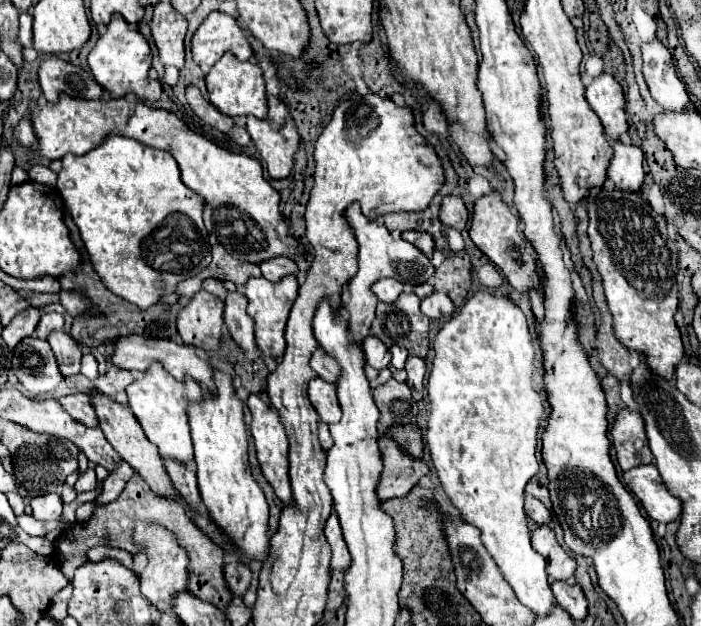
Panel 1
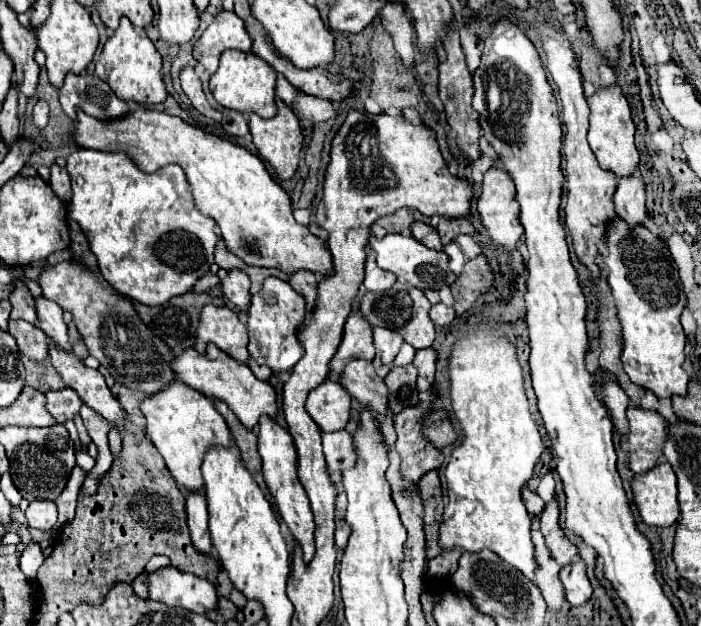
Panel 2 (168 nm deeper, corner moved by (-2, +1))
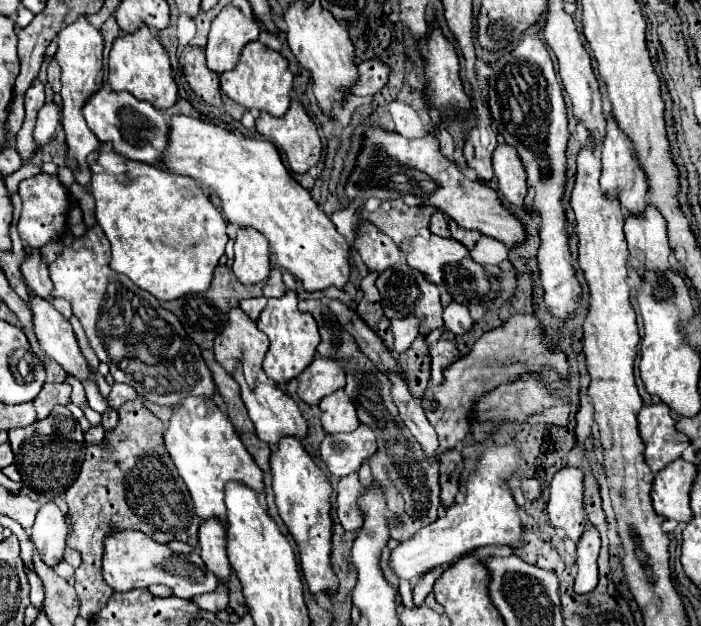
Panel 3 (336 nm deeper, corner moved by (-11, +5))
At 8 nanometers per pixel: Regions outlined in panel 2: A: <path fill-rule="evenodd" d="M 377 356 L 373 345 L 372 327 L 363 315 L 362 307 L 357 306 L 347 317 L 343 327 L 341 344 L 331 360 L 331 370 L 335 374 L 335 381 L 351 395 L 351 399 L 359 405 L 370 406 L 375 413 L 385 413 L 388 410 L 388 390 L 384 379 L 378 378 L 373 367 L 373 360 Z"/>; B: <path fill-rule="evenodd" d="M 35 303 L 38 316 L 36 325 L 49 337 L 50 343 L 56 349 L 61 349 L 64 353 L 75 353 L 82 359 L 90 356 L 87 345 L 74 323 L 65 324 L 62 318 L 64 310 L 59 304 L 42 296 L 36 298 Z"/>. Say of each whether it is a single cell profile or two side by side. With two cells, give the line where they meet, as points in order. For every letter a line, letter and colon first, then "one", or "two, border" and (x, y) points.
A: two, border (371, 363), (366, 359), (352, 358), (335, 375)
B: two, border (68, 325), (67, 334), (72, 352)

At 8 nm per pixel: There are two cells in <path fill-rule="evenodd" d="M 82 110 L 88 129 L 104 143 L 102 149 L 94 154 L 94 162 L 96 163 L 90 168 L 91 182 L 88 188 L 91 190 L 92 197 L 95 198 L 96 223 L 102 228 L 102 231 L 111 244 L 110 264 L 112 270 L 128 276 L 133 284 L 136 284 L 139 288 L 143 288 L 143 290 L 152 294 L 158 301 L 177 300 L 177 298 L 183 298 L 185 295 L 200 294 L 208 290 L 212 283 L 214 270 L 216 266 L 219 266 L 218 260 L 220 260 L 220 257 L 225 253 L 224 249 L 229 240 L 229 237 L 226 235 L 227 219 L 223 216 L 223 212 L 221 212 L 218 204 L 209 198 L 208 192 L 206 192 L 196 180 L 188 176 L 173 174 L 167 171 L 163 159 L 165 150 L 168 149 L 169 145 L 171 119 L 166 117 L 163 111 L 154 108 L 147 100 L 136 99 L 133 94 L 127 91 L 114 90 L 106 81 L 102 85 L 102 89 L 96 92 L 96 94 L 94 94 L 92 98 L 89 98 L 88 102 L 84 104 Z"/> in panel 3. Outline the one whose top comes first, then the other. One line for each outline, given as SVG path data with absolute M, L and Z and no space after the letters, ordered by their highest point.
M106 81L102 89L84 104L82 110L88 129L116 154L167 170L163 159L169 145L171 119L163 111L154 108L147 100L136 99L127 91L112 89Z
M104 145L98 153L94 154L94 162L96 163L90 168L91 182L88 188L91 190L92 197L95 198L96 223L102 228L111 244L110 264L112 270L128 276L133 284L152 294L158 301L177 300L177 298L183 298L185 295L200 294L208 290L212 283L214 270L216 266L219 266L218 260L225 253L224 249L229 240L229 237L226 235L227 219L223 216L223 212L221 212L218 204L209 198L208 192L193 178L173 174L167 170L160 170L154 166L149 166L149 164L144 164L144 162L129 160L129 158L116 154L108 145Z

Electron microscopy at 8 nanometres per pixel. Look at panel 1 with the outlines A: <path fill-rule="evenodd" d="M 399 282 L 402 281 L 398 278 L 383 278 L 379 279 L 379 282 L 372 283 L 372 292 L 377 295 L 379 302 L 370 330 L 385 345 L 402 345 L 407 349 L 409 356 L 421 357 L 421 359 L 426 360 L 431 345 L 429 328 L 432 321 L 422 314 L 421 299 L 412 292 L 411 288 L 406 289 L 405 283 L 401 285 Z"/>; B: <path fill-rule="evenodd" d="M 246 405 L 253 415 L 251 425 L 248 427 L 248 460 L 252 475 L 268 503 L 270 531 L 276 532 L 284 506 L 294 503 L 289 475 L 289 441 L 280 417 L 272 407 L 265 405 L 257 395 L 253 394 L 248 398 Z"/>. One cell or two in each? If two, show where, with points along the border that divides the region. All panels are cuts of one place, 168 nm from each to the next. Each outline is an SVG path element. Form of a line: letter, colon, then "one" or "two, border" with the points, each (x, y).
A: two, border (405, 289), (391, 302), (379, 301)
B: two, border (249, 434), (254, 442), (256, 459), (260, 470), (273, 489), (274, 495), (284, 505)

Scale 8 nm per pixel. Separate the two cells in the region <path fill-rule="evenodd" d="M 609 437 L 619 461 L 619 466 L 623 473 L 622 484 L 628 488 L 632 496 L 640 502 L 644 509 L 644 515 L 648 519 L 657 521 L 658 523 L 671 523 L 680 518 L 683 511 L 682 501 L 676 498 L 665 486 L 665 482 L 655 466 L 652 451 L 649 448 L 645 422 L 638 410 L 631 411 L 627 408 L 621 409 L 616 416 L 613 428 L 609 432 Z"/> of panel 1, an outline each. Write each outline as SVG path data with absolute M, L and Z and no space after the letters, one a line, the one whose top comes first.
M621 409L609 432L609 437L623 471L654 462L648 445L645 422L638 410Z
M654 463L625 471L622 484L640 502L648 519L668 524L680 518L682 501L669 492Z

